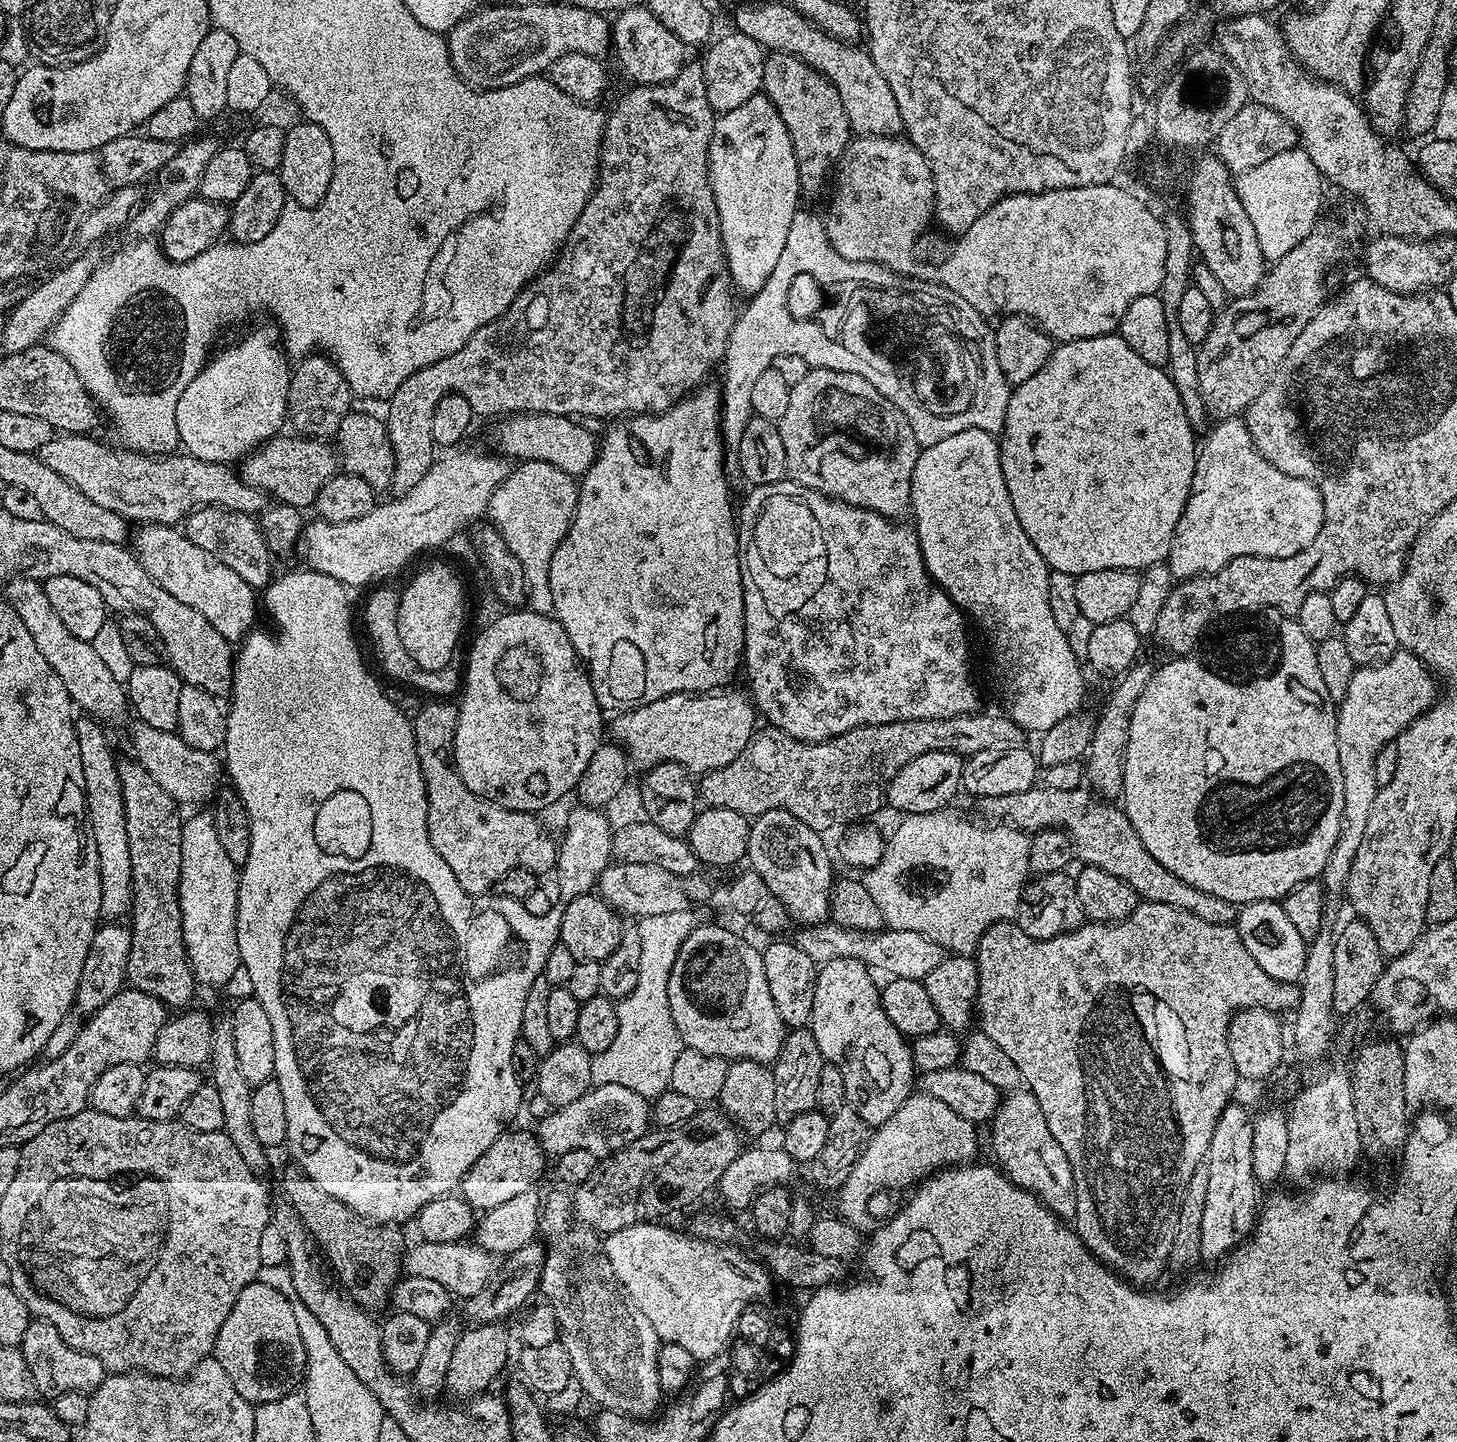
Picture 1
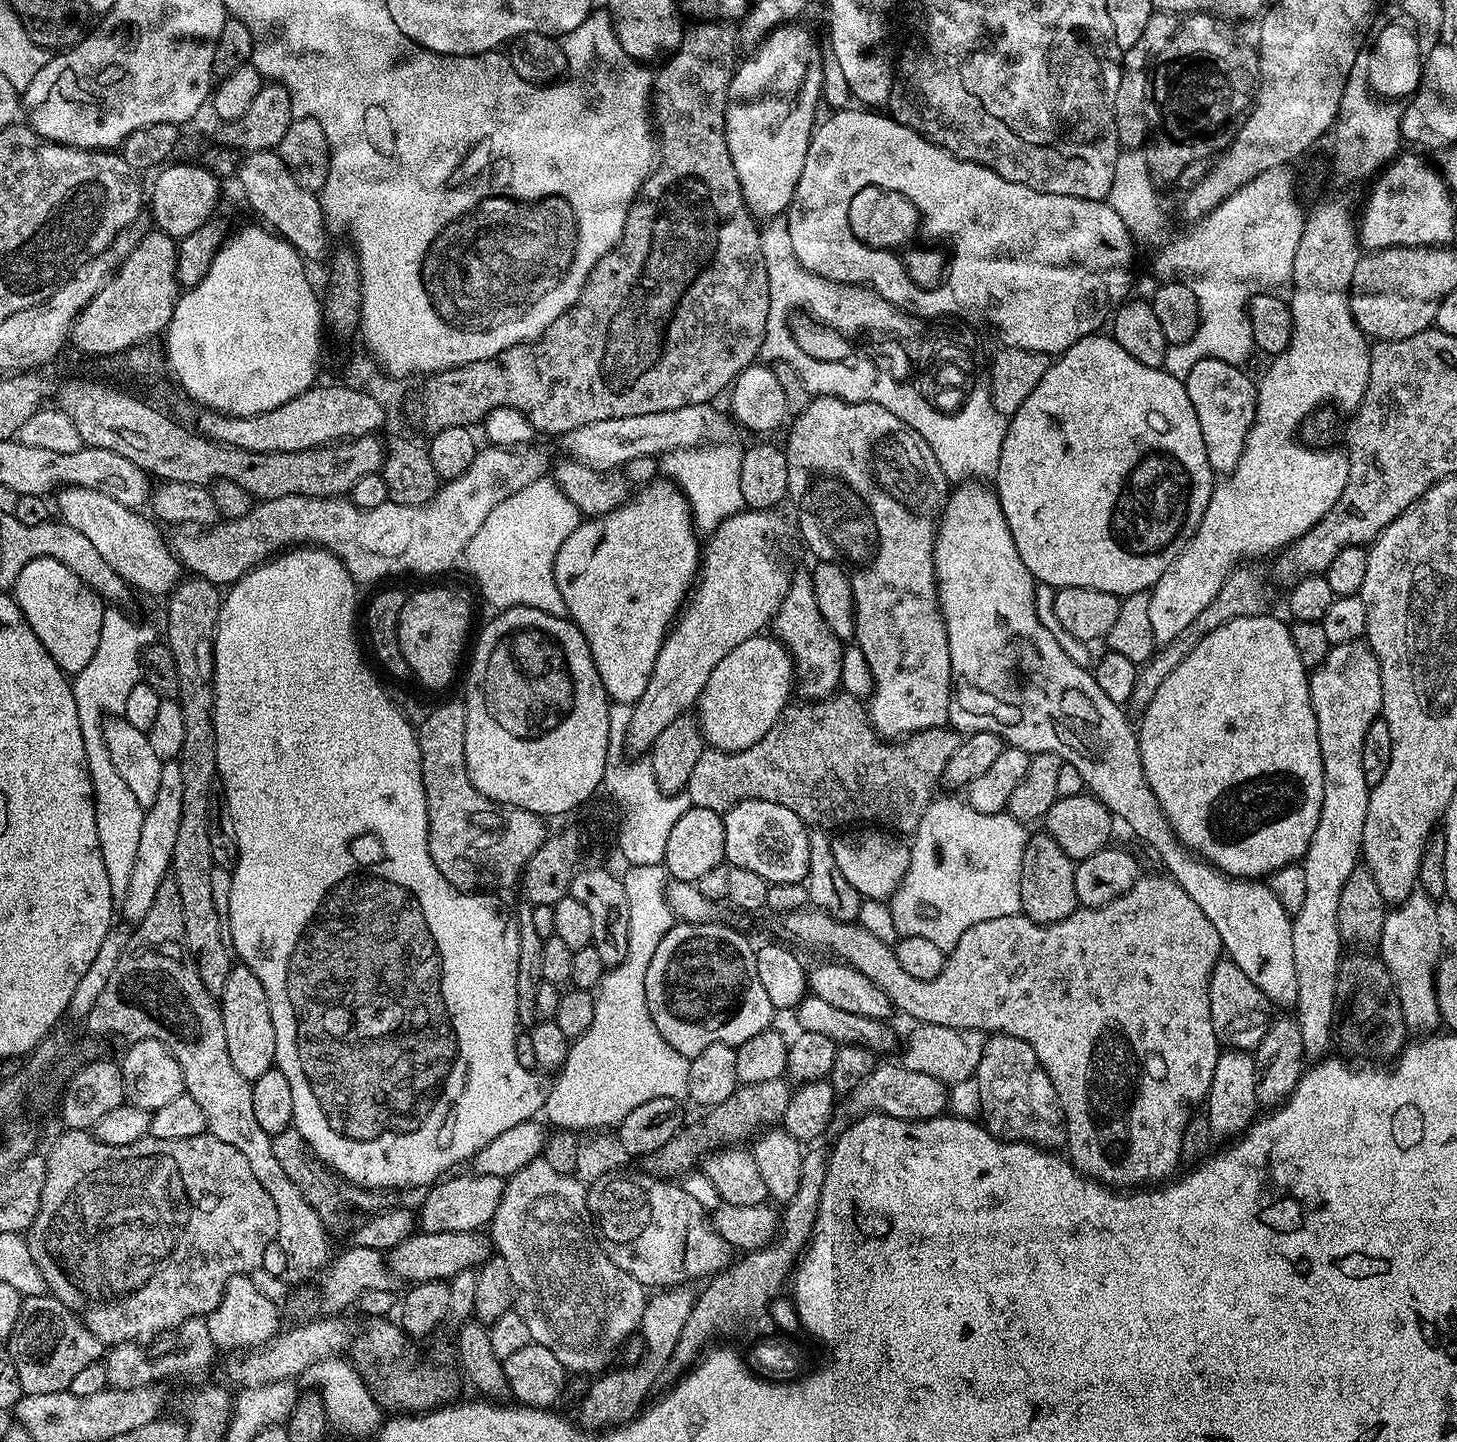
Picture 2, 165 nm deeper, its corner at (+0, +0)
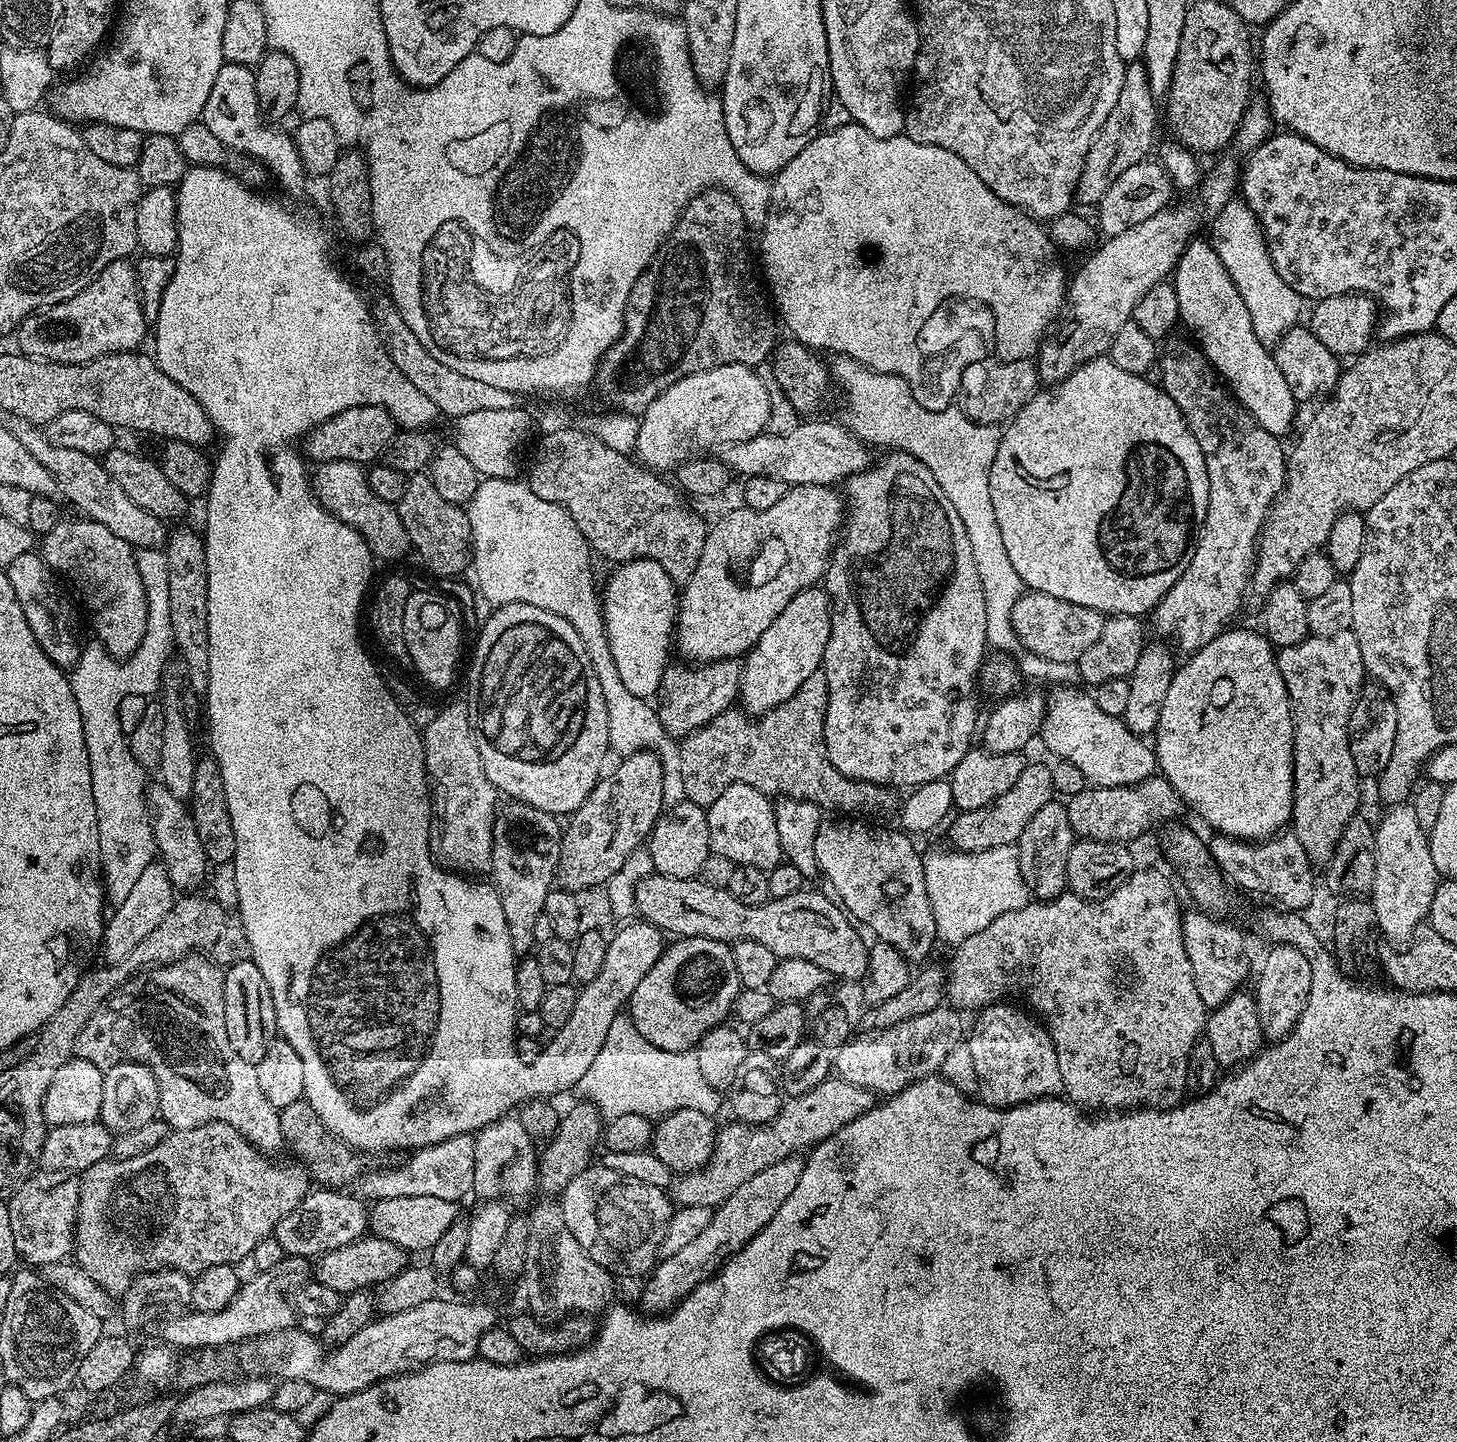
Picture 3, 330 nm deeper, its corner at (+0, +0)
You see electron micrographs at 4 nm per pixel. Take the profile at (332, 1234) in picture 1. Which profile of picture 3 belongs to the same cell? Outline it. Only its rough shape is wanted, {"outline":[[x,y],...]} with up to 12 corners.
{"outline":[[306,1099],[279,1109],[287,1151],[317,1185],[344,1190],[365,1157]]}

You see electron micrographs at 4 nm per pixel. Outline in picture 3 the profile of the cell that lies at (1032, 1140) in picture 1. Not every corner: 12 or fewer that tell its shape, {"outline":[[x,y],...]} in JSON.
{"outline":[[1001,1002],[966,1040],[985,1104],[1064,1090],[1052,1035]]}

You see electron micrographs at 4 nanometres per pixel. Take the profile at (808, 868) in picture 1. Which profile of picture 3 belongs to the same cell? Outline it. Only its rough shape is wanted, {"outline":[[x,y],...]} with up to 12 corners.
{"outline":[[726,786],[707,805],[712,851],[773,868],[784,851],[773,801]]}

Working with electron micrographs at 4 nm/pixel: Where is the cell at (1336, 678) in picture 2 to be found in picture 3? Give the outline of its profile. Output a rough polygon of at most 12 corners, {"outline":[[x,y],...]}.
{"outline":[[1350,630],[1276,661],[1292,703],[1290,828],[1313,865],[1357,815]]}

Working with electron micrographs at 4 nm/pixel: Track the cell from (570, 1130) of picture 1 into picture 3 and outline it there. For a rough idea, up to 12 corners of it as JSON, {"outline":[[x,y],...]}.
{"outline":[[475,1137],[413,1151],[406,1163],[367,1171],[368,1200],[472,1192]]}

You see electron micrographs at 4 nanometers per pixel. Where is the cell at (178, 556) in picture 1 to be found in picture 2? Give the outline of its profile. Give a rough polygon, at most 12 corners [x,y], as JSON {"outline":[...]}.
{"outline":[[85,488],[55,493],[125,584],[163,597],[180,561],[151,519]]}

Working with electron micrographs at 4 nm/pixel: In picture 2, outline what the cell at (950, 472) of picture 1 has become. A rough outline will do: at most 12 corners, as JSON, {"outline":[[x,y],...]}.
{"outline":[[953,487],[932,561],[948,724],[1058,754],[1156,851],[1227,959],[1267,883],[1170,826],[1129,713],[1036,613],[995,491]]}

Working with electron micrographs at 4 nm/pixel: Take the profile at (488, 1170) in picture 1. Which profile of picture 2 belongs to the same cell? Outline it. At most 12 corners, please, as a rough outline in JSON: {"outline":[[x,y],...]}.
{"outline":[[456,1175],[423,1193],[423,1231],[491,1225],[499,1176]]}

